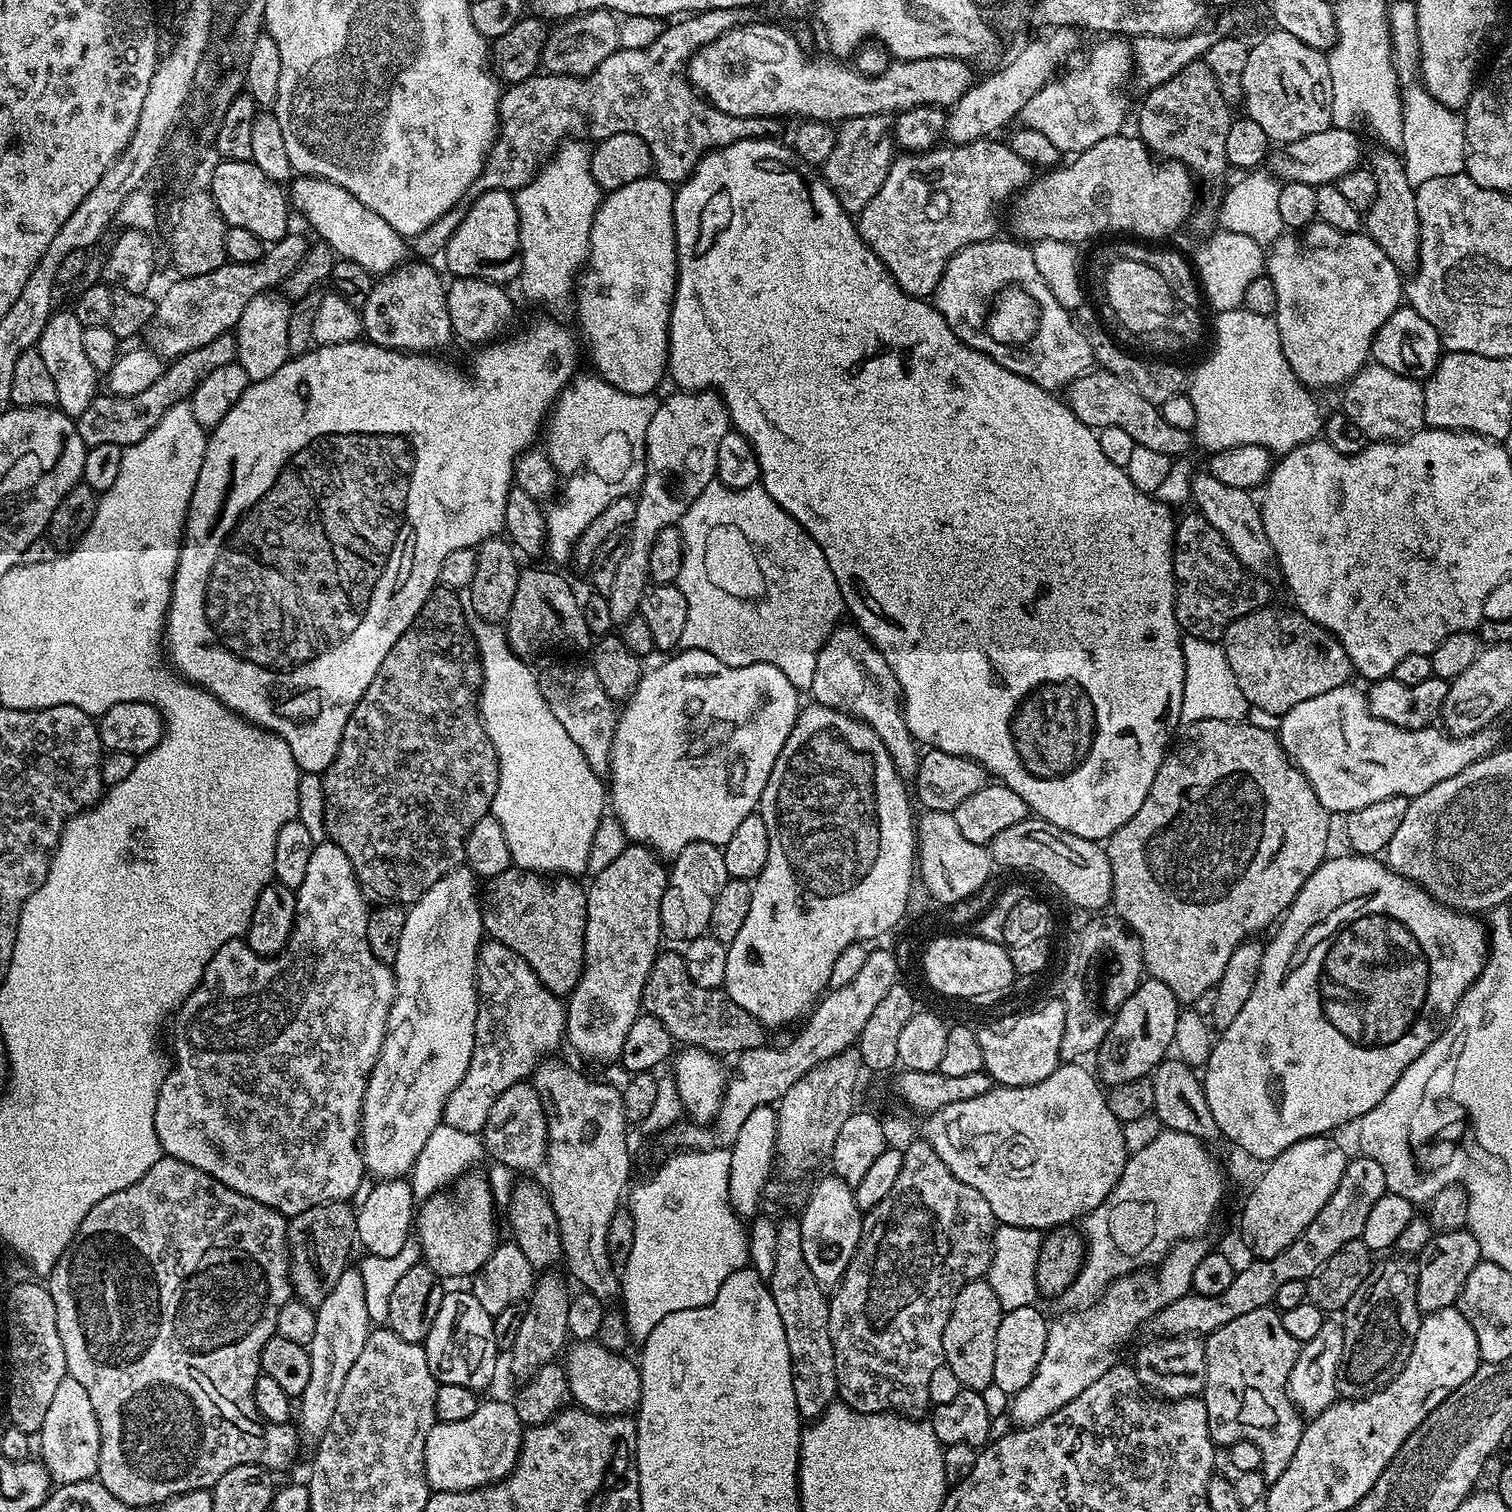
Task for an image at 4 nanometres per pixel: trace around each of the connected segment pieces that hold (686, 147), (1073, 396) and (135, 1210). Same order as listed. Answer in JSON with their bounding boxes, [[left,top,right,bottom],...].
[[474,8,777,193],[1066,370,1194,458],[46,1155,301,1510]]

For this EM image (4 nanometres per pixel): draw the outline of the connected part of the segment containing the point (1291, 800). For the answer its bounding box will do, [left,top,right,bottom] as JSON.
[1106,720,1330,1006]

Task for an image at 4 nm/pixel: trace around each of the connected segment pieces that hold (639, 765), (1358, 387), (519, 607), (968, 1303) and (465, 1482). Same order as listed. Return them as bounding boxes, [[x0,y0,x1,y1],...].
[[608,648,802,858],[1342,362,1424,442],[504,568,592,660],[942,1279,1005,1392],[424,1399,525,1492]]

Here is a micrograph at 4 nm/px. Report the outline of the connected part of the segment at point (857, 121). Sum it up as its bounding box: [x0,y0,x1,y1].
[822,114,894,214]

